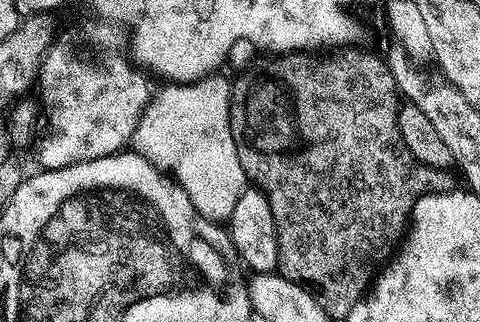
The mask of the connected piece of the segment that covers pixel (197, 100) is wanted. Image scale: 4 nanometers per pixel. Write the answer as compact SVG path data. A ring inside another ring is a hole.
M221 73L206 75L193 83L175 83L165 85L161 92L154 94L145 104L145 111L139 117L137 128L133 133L131 147L136 154L160 171L168 173L184 189L191 205L204 219L227 221L235 209L235 201L247 189L247 180L243 165L239 165L239 153L231 137L229 124L230 80L224 79Z

